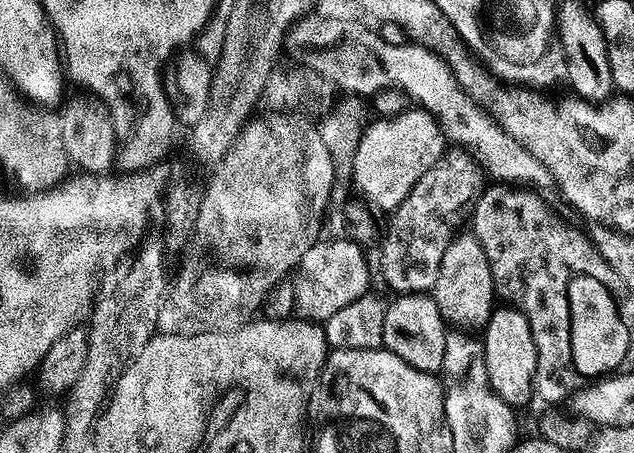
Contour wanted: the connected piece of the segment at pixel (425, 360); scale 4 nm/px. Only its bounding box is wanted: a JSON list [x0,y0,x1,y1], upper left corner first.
[383,292,447,373]

